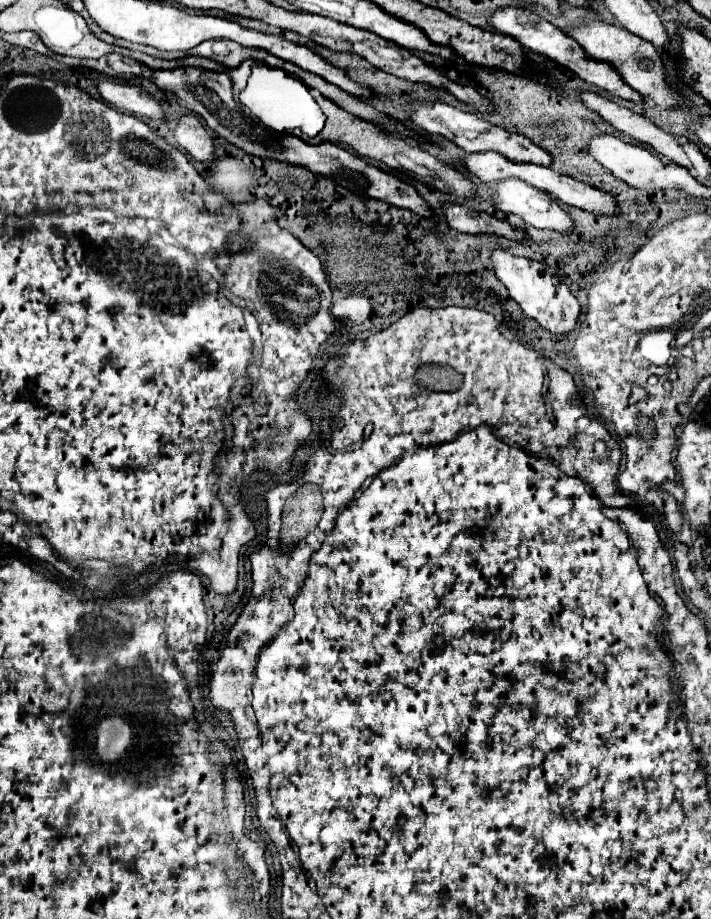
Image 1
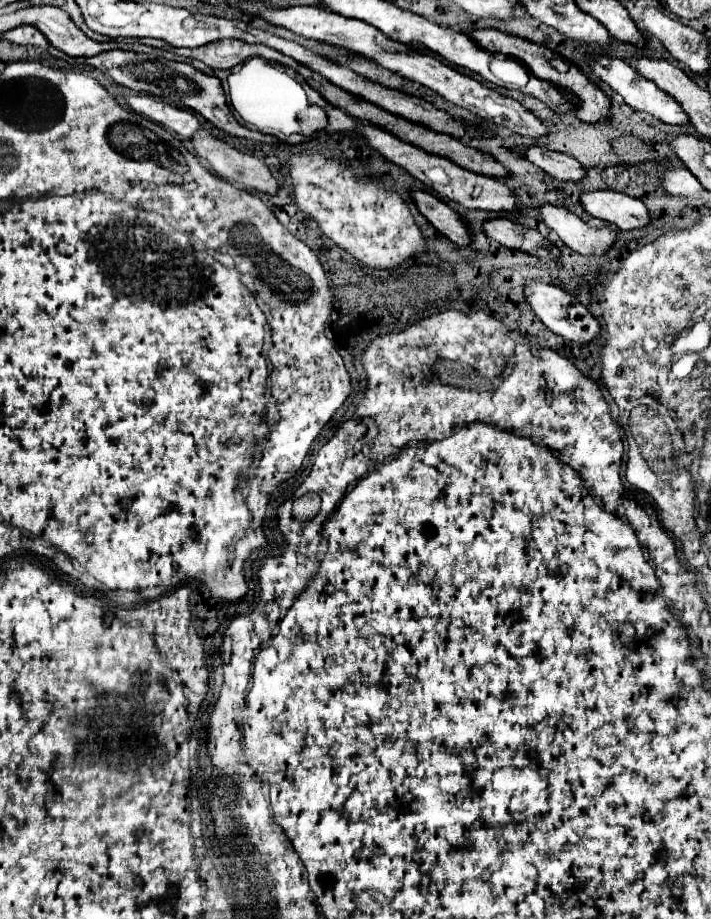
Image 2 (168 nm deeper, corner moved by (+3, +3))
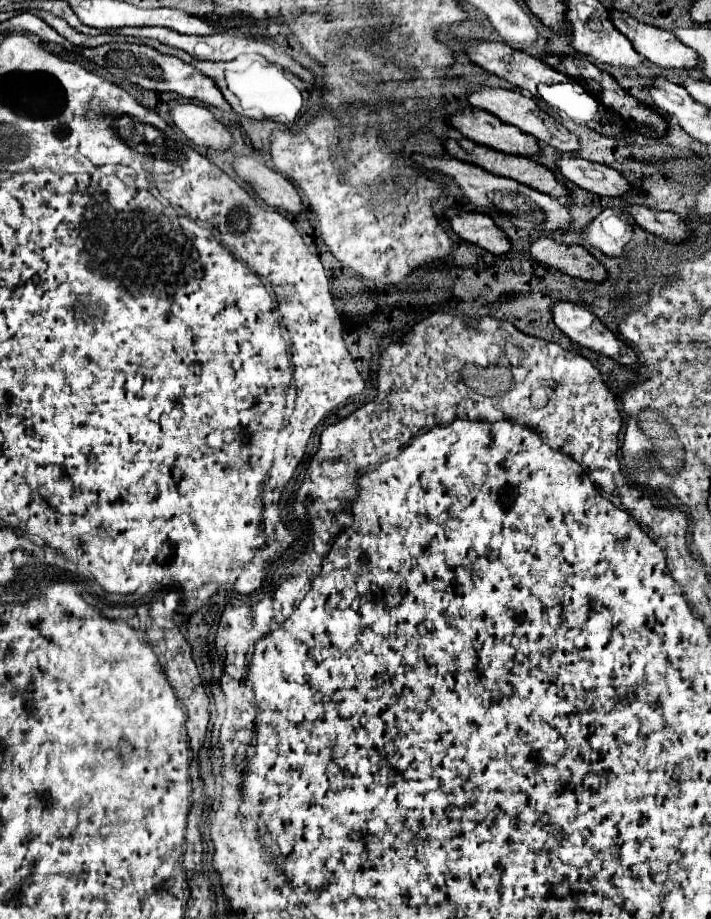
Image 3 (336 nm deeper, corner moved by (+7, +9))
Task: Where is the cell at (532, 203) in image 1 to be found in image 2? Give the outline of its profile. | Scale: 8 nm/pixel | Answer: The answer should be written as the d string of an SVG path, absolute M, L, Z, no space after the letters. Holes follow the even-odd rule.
M543 203L541 207L537 207L537 213L539 219L549 229L553 229L569 249L581 255L591 255L591 253L603 255L617 239L617 227L609 225L609 227L593 229L587 223L583 223L577 215L573 215L571 211L559 205Z

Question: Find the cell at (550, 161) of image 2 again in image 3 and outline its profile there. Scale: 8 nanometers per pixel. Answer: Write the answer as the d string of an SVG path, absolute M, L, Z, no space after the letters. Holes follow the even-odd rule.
M571 153L561 155L559 169L571 183L601 197L623 197L631 191L631 183L615 169L601 163L585 161Z

